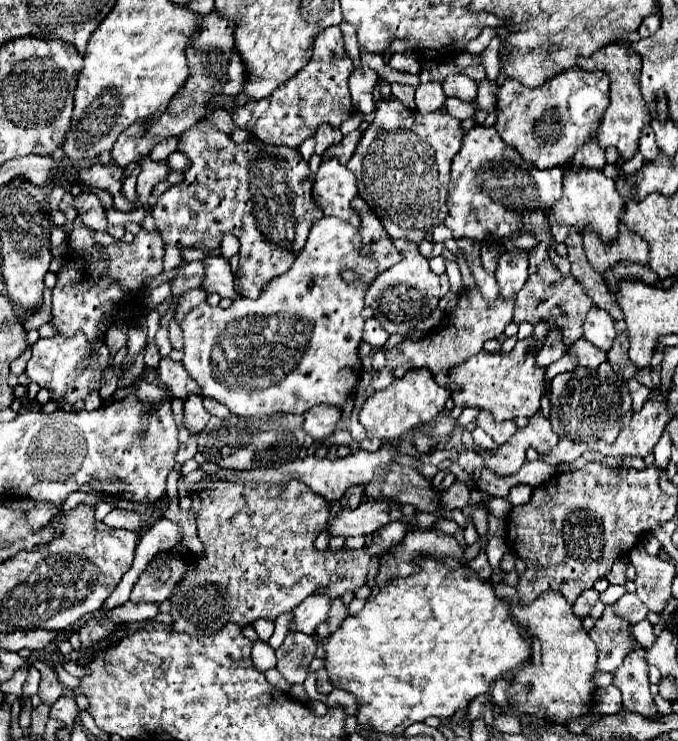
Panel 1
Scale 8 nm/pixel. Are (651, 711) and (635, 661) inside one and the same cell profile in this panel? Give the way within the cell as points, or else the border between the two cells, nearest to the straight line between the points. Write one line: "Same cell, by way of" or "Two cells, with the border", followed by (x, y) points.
Same cell, by way of (644, 688)

